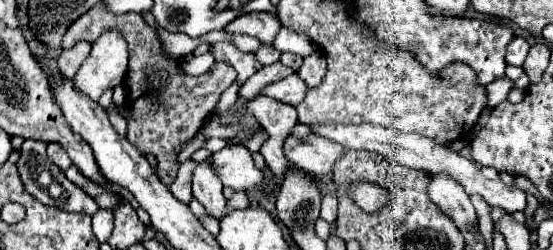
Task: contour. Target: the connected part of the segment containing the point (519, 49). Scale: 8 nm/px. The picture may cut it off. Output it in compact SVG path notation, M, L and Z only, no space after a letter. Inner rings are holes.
M522 36L514 38L506 50L506 62L514 64L514 66L522 66L528 56L528 50L530 50L530 44L526 38L522 38Z

